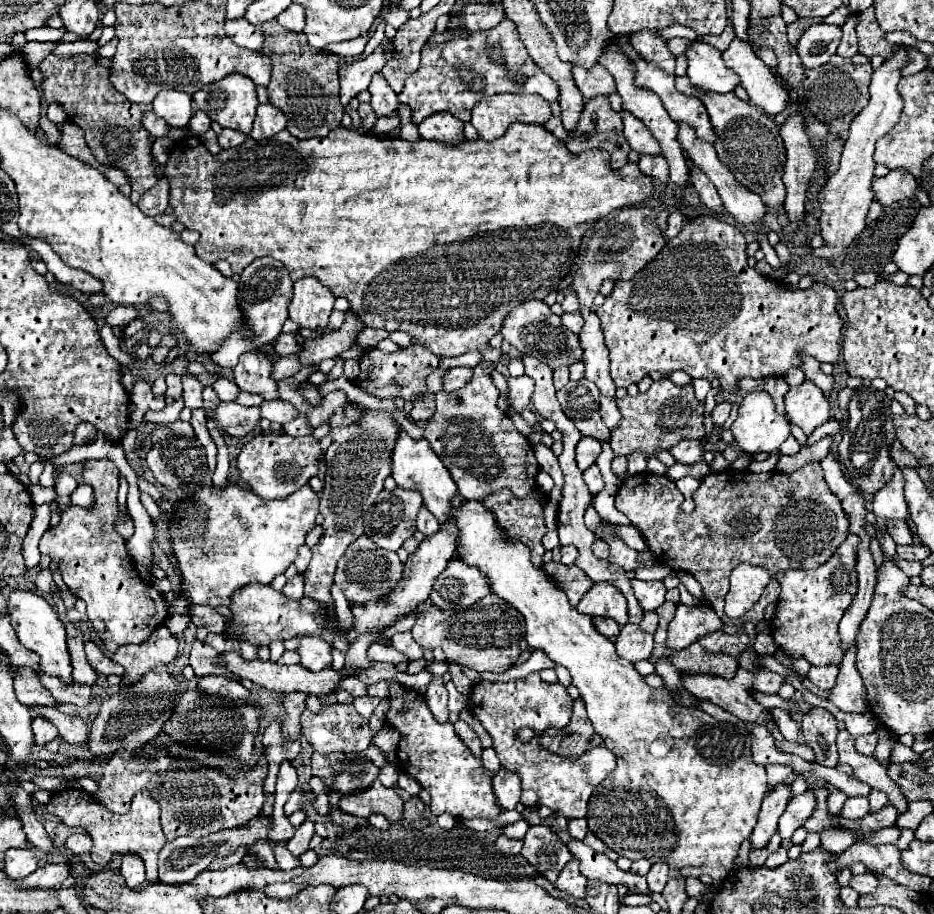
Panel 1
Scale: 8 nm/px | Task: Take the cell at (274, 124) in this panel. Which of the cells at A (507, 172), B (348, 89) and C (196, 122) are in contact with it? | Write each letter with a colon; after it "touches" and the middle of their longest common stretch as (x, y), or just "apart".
A: touches (267, 139)
B: apart
C: apart

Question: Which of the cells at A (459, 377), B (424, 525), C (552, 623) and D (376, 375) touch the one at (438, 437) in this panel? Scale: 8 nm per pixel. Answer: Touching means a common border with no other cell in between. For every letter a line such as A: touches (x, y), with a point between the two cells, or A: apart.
A: touches (460, 387)
B: apart
C: touches (442, 463)
D: touches (435, 404)

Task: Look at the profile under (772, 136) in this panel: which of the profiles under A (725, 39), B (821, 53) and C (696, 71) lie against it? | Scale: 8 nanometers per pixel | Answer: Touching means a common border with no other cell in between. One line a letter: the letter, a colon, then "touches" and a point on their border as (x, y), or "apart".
A: apart
B: apart
C: touches (705, 89)

